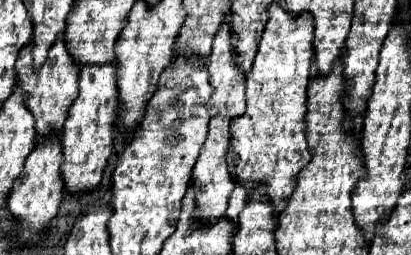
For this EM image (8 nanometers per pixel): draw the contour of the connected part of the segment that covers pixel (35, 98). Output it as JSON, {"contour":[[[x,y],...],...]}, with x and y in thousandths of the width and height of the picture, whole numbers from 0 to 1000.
{"contour":[[[146,137],[131,161],[131,176],[117,200],[117,231],[97,271],[88,271],[83,239],[78,239],[78,184],[83,184],[78,169],[83,161],[58,176],[49,200],[44,239],[39,239],[39,294],[44,294],[44,325],[49,325],[54,357],[68,365],[63,412],[88,467],[88,522],[92,522],[92,537],[102,537],[122,506],[136,506],[136,514],[151,506],[161,451],[165,451],[165,420],[190,380],[190,278],[195,278],[195,263],[185,247],[185,231],[170,216],[156,137]]]}

